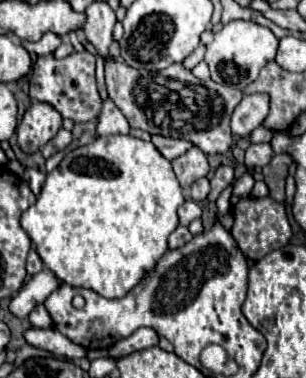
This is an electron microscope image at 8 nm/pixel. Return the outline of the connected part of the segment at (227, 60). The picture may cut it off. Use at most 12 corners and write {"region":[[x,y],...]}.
{"region":[[231,21],[205,61],[211,79],[245,89],[275,59],[277,37]]}

